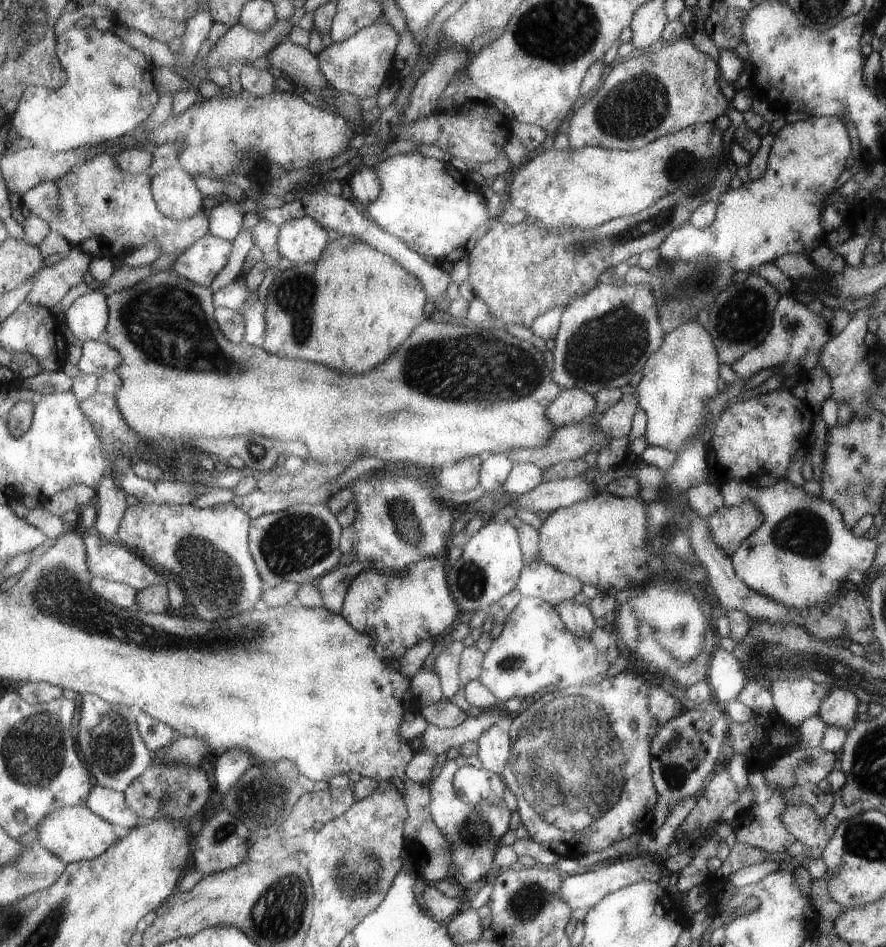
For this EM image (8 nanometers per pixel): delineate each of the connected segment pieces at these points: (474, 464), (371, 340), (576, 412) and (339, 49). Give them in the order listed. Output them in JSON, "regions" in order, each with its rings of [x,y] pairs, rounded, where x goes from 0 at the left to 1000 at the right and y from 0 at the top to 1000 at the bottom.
{"regions":[[[[530,483],[502,492],[494,501],[492,512],[509,520],[529,520],[542,511],[542,496],[545,489],[545,483]]],[[[379,249],[370,256],[366,268],[357,276],[343,280],[330,280],[325,284],[309,289],[299,319],[298,335],[300,336],[301,348],[299,350],[297,367],[314,377],[322,376],[322,378],[333,378],[333,380],[367,384],[367,386],[380,389],[389,395],[410,395],[410,393],[428,386],[430,382],[435,382],[462,357],[462,353],[479,340],[480,336],[483,335],[482,332],[477,331],[480,321],[482,321],[482,312],[476,296],[473,296],[472,291],[468,291],[465,287],[457,285],[442,270],[426,265],[418,258],[402,252],[400,249]]],[[[647,409],[639,410],[624,421],[619,433],[619,441],[629,452],[648,449],[672,437],[674,423],[661,412]]],[[[430,21],[403,34],[387,45],[375,45],[359,58],[362,74],[369,84],[386,98],[398,98],[404,103],[426,101],[442,78],[444,57],[453,36],[436,21]]]]}

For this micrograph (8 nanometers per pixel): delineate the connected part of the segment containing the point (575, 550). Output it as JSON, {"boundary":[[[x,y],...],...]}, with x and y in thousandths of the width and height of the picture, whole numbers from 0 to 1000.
{"boundary":[[[669,521],[667,524],[647,531],[641,535],[633,535],[621,542],[613,551],[609,562],[611,593],[621,596],[633,604],[652,610],[658,617],[669,618],[679,627],[691,626],[696,629],[708,621],[728,619],[726,615],[733,612],[739,604],[757,604],[760,608],[773,610],[775,615],[793,618],[798,615],[799,604],[789,597],[779,597],[775,592],[764,588],[749,588],[734,582],[731,577],[734,564],[731,561],[731,532],[726,527],[694,524],[687,521]]]}

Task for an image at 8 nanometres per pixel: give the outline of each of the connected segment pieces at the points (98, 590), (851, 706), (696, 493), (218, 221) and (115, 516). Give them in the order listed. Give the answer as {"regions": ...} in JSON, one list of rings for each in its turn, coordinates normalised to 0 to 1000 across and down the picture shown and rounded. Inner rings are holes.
{"regions":[[[[108,608],[104,612],[103,624],[106,628],[116,630],[121,637],[128,637],[138,643],[147,643],[155,640],[155,628],[157,624],[138,615]]],[[[939,724],[927,736],[922,754],[936,767],[958,768],[967,761],[968,737],[959,730]]],[[[793,509],[782,512],[773,522],[775,532],[790,546],[799,548],[817,534],[816,521],[812,511]]],[[[274,207],[270,212],[258,209],[240,219],[236,229],[235,246],[264,256],[273,244],[272,237],[277,232],[277,224],[272,220],[272,213],[278,208]]],[[[123,502],[122,506],[116,507],[109,521],[109,529],[107,531],[107,547],[104,549],[112,564],[125,572],[132,572],[133,562],[143,539],[143,522],[139,514],[135,514],[134,510],[131,510],[130,502]]]]}

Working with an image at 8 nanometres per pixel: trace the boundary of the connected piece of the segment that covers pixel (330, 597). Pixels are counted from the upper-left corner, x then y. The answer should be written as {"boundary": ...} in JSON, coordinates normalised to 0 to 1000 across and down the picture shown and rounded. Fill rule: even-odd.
{"boundary":[[[393,590],[376,604],[359,610],[354,618],[362,627],[365,638],[372,645],[388,650],[392,623],[402,608],[413,601],[413,593]]]}

